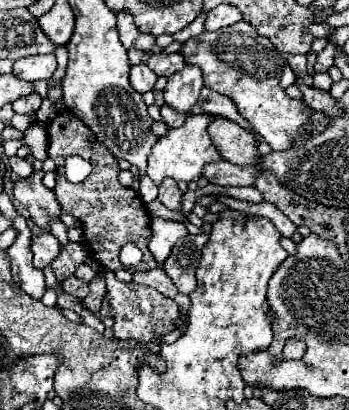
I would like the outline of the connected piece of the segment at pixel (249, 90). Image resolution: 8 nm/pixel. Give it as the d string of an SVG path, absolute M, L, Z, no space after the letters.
M238 21L228 25L228 29L204 31L202 35L188 39L180 53L186 63L198 65L204 73L204 85L216 93L230 97L240 115L252 125L252 129L264 137L264 141L274 151L290 149L292 141L298 137L300 129L310 125L316 131L322 131L326 121L322 113L314 113L304 101L290 99L284 89L278 85L282 69L286 65L286 57L252 25Z

